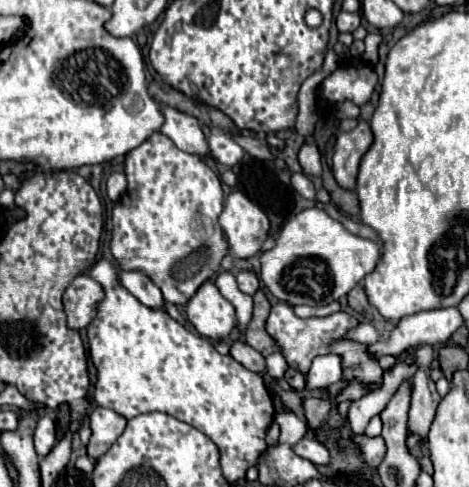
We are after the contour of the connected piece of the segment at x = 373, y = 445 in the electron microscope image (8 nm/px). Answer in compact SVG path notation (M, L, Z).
M360 434L360 436L356 436L356 444L360 446L360 450L362 450L362 454L364 454L364 462L366 462L368 466L378 468L378 464L382 462L382 458L384 458L384 454L386 454L386 444L384 444L384 440L382 440L382 438L368 438L368 436Z

